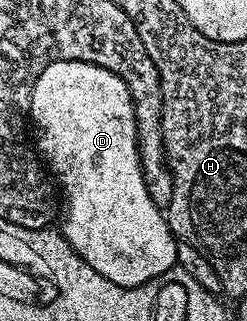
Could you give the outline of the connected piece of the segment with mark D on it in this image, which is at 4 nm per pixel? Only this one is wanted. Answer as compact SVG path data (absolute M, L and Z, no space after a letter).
M56 59L39 72L31 92L29 121L40 158L53 174L62 196L63 193L67 196L61 224L63 238L70 243L73 251L77 251L77 255L81 255L86 265L97 271L97 275L105 275L109 283L128 289L155 281L157 275L176 268L177 238L167 226L164 210L153 203L149 187L145 187L135 104L129 95L129 87L112 69L94 60L86 60Z

